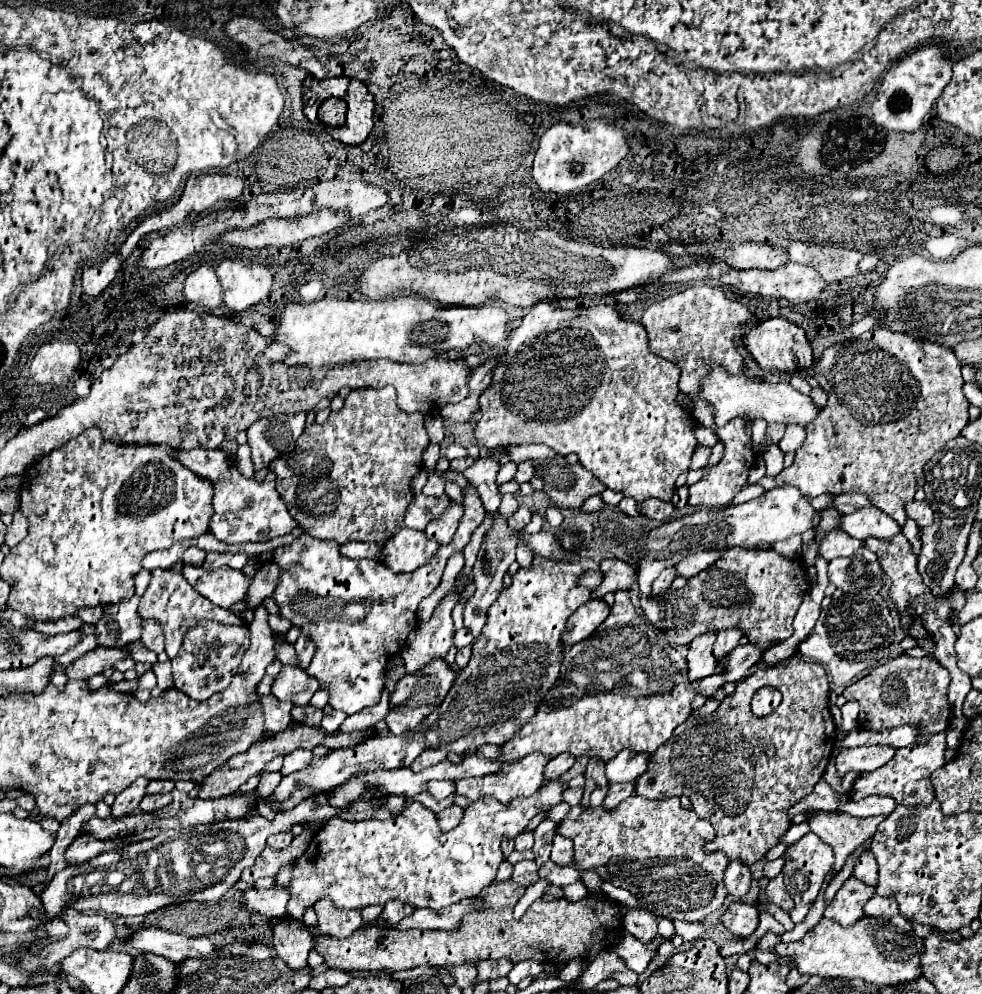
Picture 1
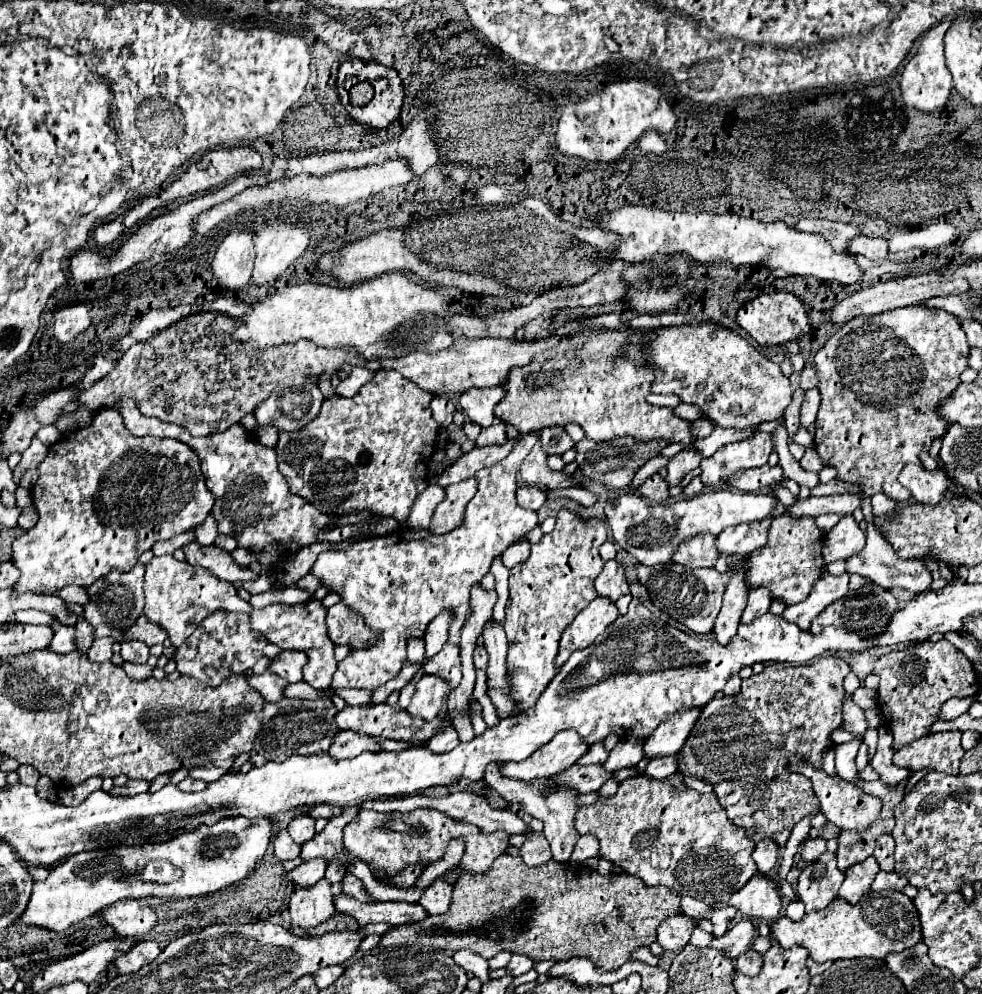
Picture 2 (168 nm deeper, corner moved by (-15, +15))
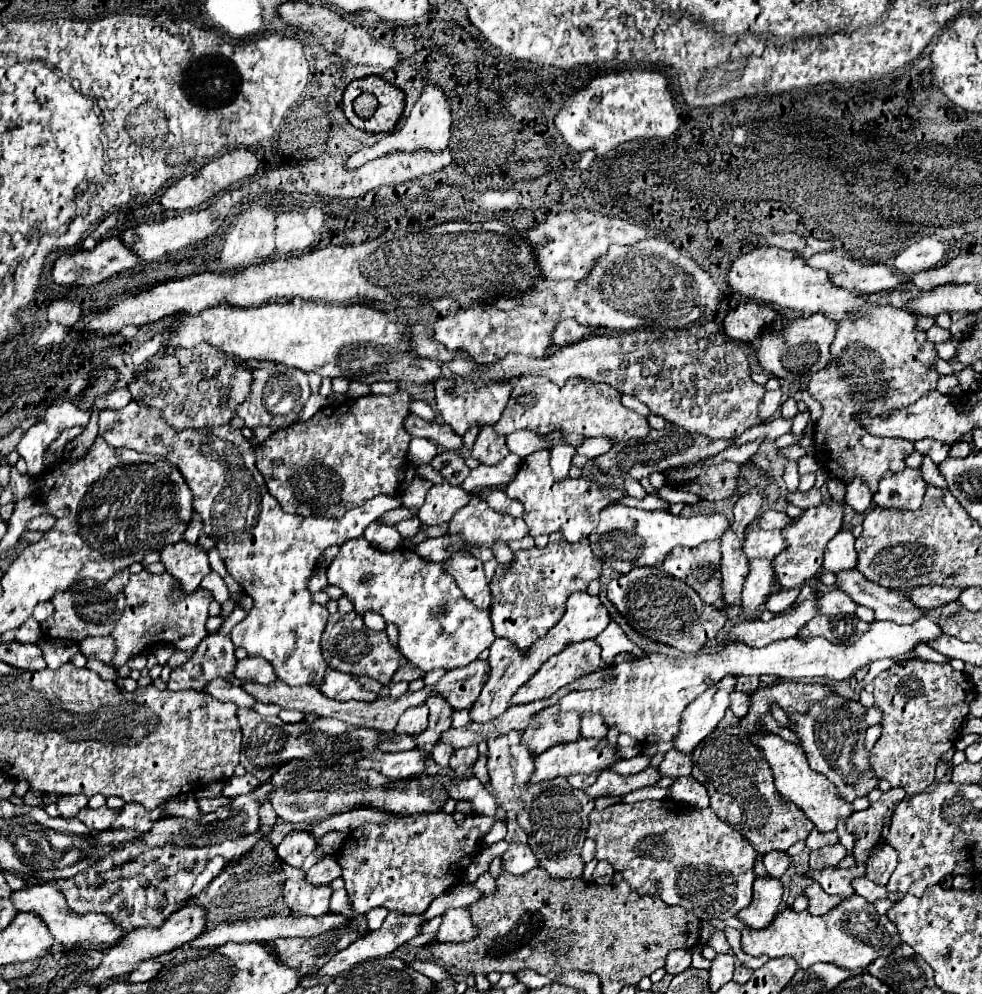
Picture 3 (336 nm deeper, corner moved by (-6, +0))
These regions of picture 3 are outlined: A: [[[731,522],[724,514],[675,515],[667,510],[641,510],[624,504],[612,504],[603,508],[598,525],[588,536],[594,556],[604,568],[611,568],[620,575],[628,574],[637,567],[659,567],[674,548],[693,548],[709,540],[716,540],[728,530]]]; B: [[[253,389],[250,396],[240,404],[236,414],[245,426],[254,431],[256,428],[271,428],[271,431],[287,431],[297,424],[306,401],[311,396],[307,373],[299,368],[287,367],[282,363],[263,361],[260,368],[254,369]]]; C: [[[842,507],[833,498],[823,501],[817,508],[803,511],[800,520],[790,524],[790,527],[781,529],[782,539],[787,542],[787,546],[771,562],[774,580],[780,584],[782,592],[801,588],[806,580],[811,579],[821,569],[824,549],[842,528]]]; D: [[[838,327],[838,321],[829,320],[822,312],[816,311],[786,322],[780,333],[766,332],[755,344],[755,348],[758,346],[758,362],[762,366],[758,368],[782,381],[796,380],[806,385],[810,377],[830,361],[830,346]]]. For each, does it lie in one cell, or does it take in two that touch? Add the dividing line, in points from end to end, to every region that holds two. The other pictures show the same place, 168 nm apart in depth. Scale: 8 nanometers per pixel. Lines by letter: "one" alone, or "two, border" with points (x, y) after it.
A: one
B: one
C: one
D: one

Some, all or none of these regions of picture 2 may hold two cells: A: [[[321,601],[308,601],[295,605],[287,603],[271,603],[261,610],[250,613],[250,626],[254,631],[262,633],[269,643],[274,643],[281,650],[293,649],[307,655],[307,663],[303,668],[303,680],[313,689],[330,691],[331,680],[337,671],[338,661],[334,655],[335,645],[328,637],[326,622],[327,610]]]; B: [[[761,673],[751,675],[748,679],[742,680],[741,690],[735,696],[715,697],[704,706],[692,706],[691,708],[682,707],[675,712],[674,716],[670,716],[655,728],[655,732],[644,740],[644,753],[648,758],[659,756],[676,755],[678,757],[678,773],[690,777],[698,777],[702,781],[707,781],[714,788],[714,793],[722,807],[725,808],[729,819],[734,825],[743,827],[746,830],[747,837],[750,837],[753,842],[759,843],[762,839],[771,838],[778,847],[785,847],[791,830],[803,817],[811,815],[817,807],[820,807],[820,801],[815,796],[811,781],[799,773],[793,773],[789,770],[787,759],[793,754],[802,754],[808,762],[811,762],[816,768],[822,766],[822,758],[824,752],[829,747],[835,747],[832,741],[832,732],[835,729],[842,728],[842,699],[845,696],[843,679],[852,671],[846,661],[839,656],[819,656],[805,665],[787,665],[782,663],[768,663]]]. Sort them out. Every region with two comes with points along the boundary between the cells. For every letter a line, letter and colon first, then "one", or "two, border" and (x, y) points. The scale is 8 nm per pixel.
A: one
B: two, border (703, 706), (688, 737), (677, 754)

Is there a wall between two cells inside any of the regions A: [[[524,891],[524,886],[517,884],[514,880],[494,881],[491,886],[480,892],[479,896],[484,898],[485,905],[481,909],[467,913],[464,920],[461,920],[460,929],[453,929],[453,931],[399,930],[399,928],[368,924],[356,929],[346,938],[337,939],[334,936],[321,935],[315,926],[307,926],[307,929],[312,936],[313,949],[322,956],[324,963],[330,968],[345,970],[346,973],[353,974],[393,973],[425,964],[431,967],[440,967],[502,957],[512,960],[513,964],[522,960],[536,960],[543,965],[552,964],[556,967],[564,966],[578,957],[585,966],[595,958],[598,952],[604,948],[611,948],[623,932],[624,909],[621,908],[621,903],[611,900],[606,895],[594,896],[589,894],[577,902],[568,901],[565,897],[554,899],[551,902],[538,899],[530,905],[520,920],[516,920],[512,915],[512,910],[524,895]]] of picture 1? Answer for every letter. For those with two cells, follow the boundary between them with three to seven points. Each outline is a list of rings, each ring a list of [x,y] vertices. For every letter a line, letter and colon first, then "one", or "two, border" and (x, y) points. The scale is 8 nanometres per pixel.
A: one

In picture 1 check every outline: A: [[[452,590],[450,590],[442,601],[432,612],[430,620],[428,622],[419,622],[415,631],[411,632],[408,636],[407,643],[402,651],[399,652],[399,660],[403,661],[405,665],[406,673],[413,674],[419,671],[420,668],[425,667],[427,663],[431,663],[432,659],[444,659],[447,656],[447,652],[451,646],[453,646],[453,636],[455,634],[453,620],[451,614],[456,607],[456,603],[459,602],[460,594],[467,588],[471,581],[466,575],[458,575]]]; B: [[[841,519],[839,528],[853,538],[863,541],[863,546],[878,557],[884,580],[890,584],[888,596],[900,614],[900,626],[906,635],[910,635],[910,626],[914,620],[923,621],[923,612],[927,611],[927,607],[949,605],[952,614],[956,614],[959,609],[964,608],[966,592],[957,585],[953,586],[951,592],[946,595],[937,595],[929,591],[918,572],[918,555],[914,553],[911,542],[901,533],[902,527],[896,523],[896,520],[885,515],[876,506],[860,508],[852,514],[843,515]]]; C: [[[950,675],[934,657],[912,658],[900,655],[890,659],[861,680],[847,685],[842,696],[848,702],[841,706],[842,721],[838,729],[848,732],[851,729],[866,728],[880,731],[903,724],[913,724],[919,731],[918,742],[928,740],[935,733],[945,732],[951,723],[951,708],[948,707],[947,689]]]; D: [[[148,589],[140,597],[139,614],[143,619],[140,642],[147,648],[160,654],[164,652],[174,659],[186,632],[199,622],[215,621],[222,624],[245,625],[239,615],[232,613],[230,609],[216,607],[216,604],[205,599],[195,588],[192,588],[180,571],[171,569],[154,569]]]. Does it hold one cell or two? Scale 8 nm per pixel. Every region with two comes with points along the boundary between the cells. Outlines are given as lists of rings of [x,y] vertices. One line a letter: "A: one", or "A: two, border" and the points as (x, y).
A: one
B: two, border (900, 533), (890, 540), (880, 540), (876, 537), (868, 537), (862, 540)
C: two, border (848, 701), (854, 699), (858, 704), (857, 726)
D: two, border (143, 619), (153, 618), (160, 625), (163, 631), (165, 650)

